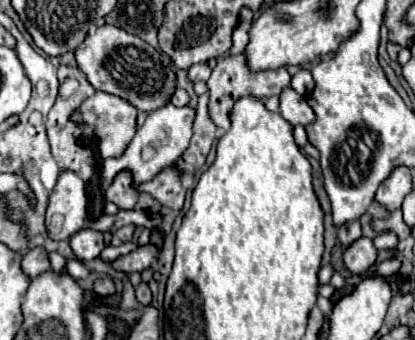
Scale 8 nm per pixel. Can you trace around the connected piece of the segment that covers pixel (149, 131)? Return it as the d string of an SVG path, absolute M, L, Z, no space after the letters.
M165 105L161 109L155 109L147 115L145 123L139 127L137 135L133 137L131 145L127 147L127 151L117 157L117 159L105 159L101 163L101 179L111 185L113 179L121 173L121 171L129 171L131 173L131 181L133 181L133 187L139 187L141 183L147 183L151 181L157 173L161 173L165 167L173 165L181 155L183 151L187 149L189 145L189 139L193 135L191 131L191 125L193 125L193 117L195 117L195 111L191 107L175 107L175 105Z

